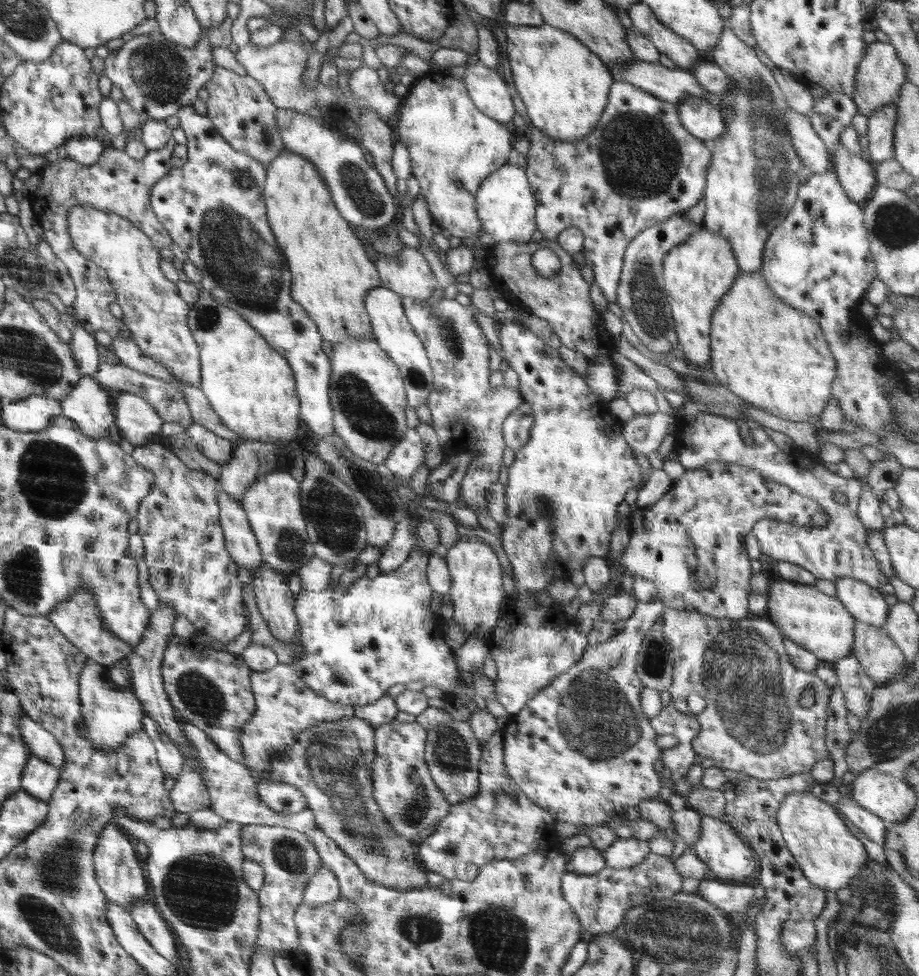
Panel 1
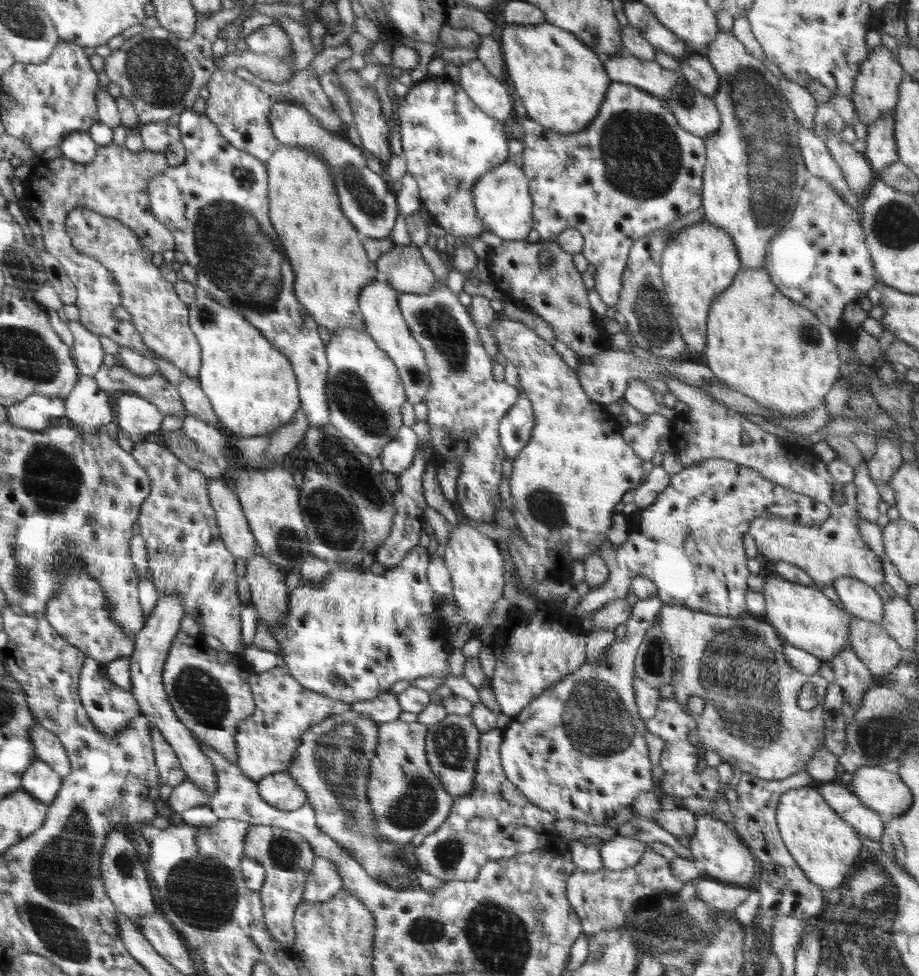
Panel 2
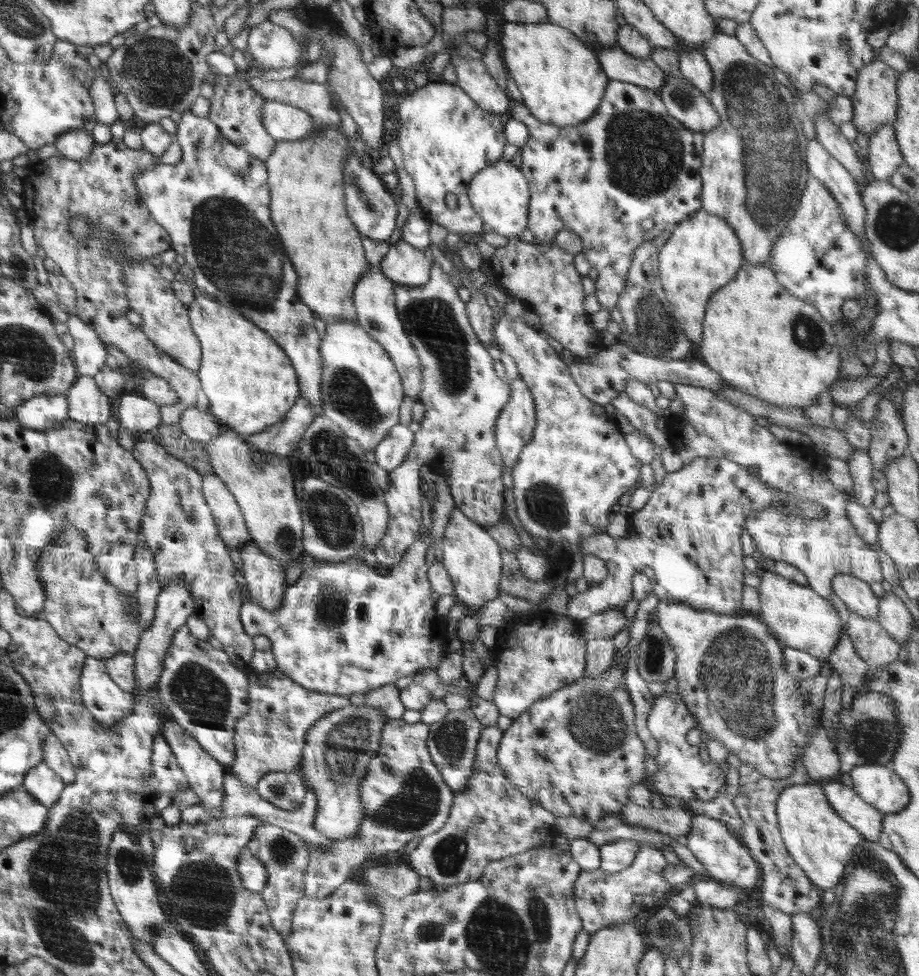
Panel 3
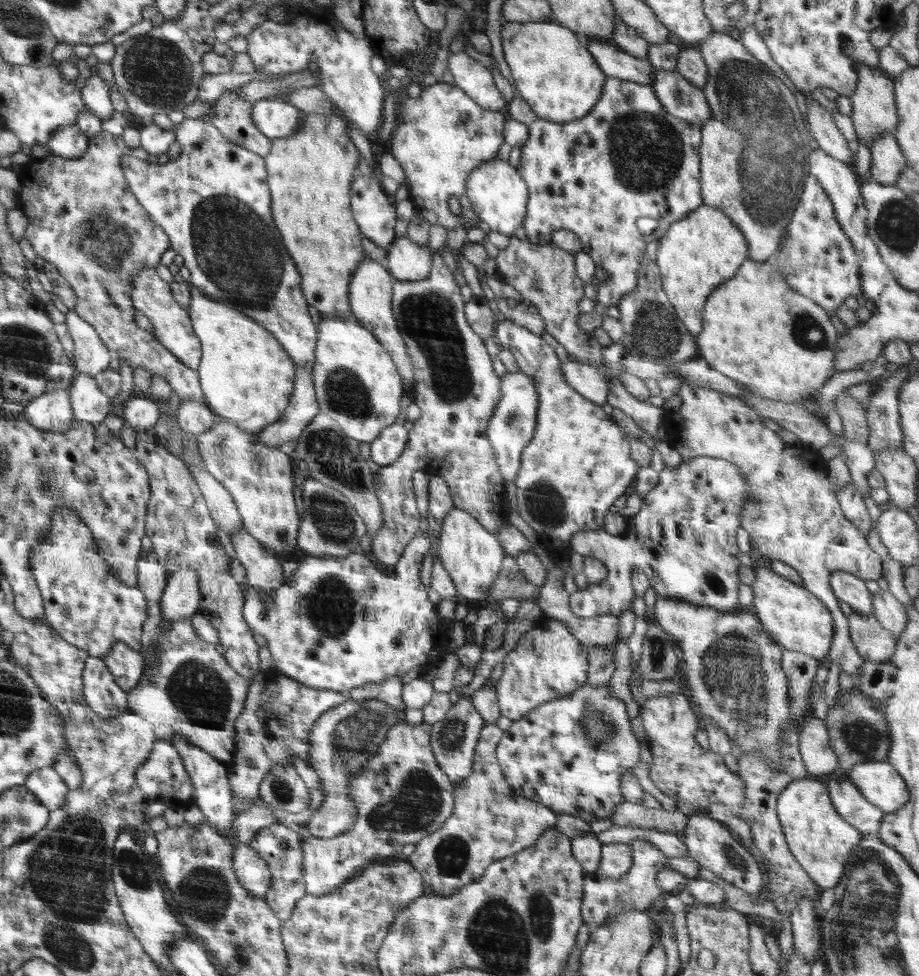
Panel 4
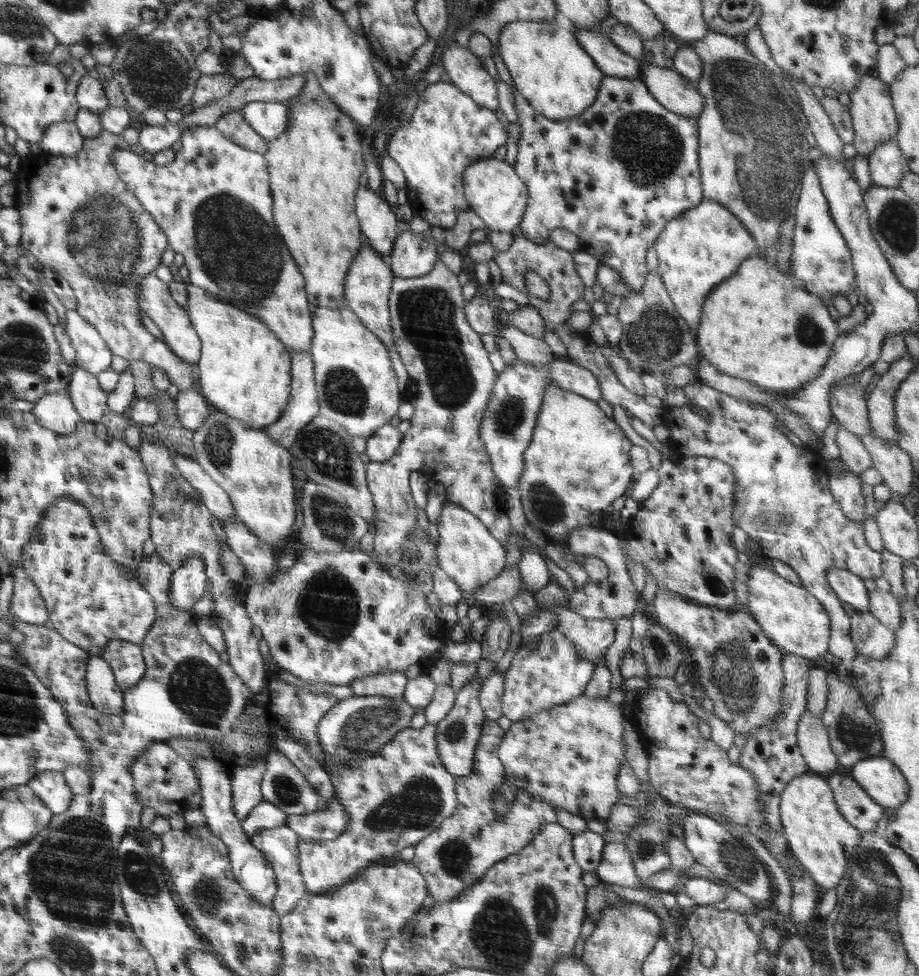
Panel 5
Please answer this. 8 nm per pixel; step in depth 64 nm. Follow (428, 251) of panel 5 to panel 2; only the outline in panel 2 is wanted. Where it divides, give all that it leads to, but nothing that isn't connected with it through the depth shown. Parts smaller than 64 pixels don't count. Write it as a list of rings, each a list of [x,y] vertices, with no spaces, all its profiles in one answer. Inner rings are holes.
[[[395,244],[374,263],[378,275],[398,292],[428,293],[436,283],[422,252],[413,244]]]

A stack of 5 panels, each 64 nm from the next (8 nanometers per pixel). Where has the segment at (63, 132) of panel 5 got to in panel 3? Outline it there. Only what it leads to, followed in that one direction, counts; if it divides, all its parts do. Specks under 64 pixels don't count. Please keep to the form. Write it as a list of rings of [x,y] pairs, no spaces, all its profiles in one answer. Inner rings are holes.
[[[80,128],[64,131],[54,141],[54,146],[58,150],[58,157],[70,161],[85,161],[90,155],[94,143],[91,134],[86,132],[84,128]]]

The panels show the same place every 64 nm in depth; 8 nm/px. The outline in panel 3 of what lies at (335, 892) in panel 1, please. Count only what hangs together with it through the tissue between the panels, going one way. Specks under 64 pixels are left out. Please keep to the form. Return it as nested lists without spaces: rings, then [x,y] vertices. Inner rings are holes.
[[[392,719],[386,722],[381,732],[379,750],[369,761],[368,773],[360,782],[360,802],[364,806],[364,819],[360,830],[351,840],[333,840],[329,848],[315,848],[306,844],[309,850],[307,870],[305,873],[305,897],[324,899],[330,896],[341,884],[350,880],[353,869],[368,866],[376,856],[401,855],[402,850],[413,838],[424,838],[440,830],[449,817],[453,804],[454,792],[442,779],[440,771],[434,766],[430,751],[426,746],[429,725],[422,722],[408,724],[404,719]]]

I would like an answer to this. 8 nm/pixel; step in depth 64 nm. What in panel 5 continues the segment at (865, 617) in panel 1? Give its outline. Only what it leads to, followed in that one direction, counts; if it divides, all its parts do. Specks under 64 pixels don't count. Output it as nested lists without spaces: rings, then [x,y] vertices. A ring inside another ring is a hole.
[[[830,567],[826,578],[841,602],[852,605],[858,612],[869,612],[869,591],[864,587],[864,579],[840,567]]]

